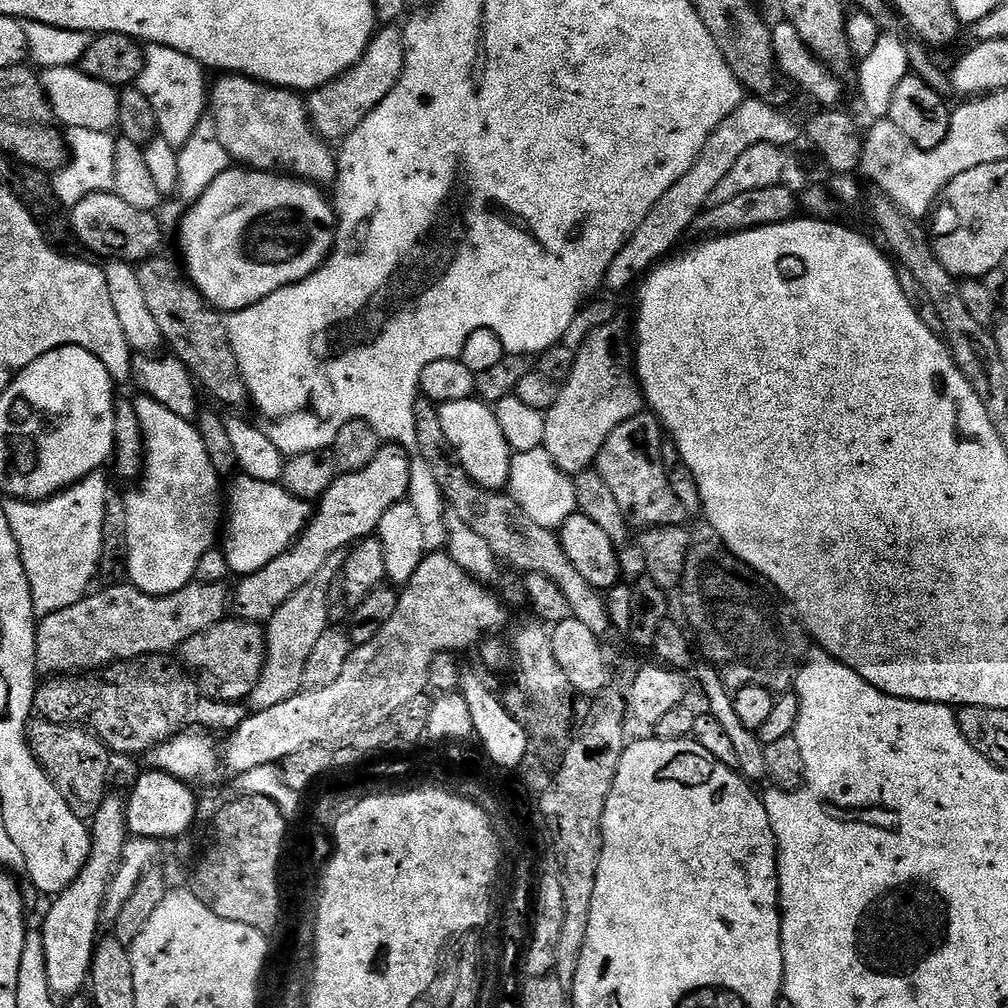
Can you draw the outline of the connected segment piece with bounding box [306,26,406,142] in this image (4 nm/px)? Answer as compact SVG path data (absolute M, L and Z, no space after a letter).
M396 26L381 27L354 67L316 88L307 97L312 127L325 142L343 142L351 132L358 130L358 126L362 126L362 122L379 106L382 98L386 98L386 94L394 90L398 78L402 78L406 58L404 33L399 27L392 27Z

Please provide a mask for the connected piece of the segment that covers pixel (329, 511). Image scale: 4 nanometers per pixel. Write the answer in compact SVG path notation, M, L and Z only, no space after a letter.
M395 442L381 443L378 455L370 466L357 472L346 472L321 496L318 507L304 528L304 532L280 556L274 558L264 569L245 575L234 588L234 604L240 607L239 619L249 622L267 622L292 595L322 566L326 558L335 552L344 552L360 540L367 540L379 529L382 514L398 502L408 499L410 490L410 458L405 445Z

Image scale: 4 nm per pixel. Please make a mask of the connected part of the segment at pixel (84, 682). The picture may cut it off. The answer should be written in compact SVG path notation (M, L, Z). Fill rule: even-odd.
M168 654L139 656L137 660L121 660L118 664L109 664L99 670L89 670L83 674L53 675L45 679L48 680L45 684L43 681L37 687L35 715L41 720L49 720L55 724L79 725L81 722L86 722L87 727L103 740L108 749L113 753L125 752L128 756L136 756L139 752L147 754L167 740L174 739L181 732L195 729L197 726L212 734L235 732L250 715L249 709L240 702L217 700L211 695L199 696L196 693L195 682L187 676L189 673L185 665L172 659L173 657Z

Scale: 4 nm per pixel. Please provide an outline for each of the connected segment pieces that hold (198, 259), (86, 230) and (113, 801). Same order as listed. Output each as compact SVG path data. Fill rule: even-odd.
M229 166L198 198L189 208L184 216L184 221L180 224L180 252L184 255L182 259L182 268L186 273L187 279L193 286L199 290L204 299L212 305L213 308L224 314L231 314L242 310L246 306L254 306L254 302L262 302L270 294L282 290L291 284L301 284L310 274L314 274L327 260L328 255L332 253L338 239L338 213L334 207L333 201L324 197L325 189L323 187L309 184L307 180L298 180L294 176L287 174L277 174L276 172L257 172L249 170L243 166Z
M99 192L82 198L70 210L70 232L80 239L96 256L105 256L105 261L126 260L143 262L153 259L164 244L164 232L160 229L156 212L134 210L127 202L122 202L116 193Z
M105 795L98 814L90 821L92 849L88 861L72 885L49 903L52 905L44 916L42 942L46 946L46 974L50 977L50 990L58 998L76 996L83 988L85 991L89 983L92 955L102 925L106 890L120 864L124 843L130 839L128 820L124 817L125 801L112 795Z

